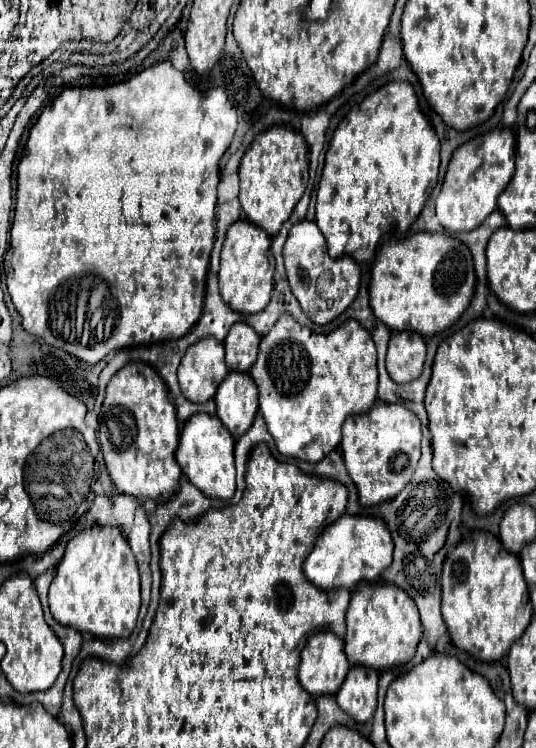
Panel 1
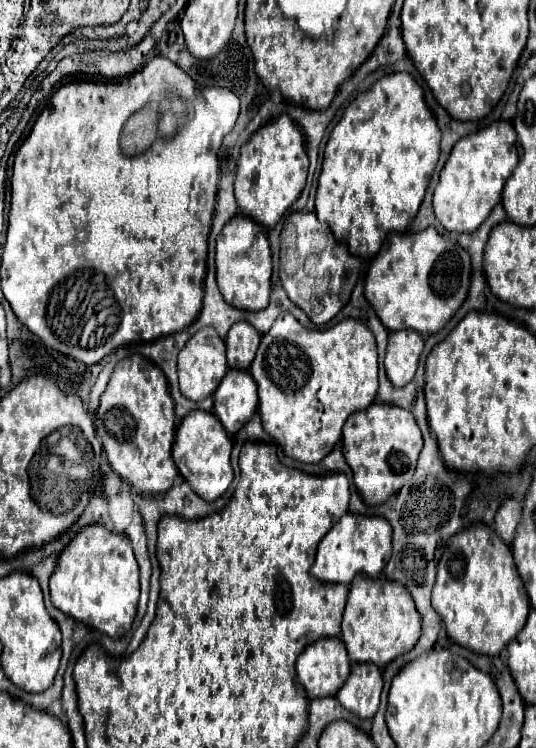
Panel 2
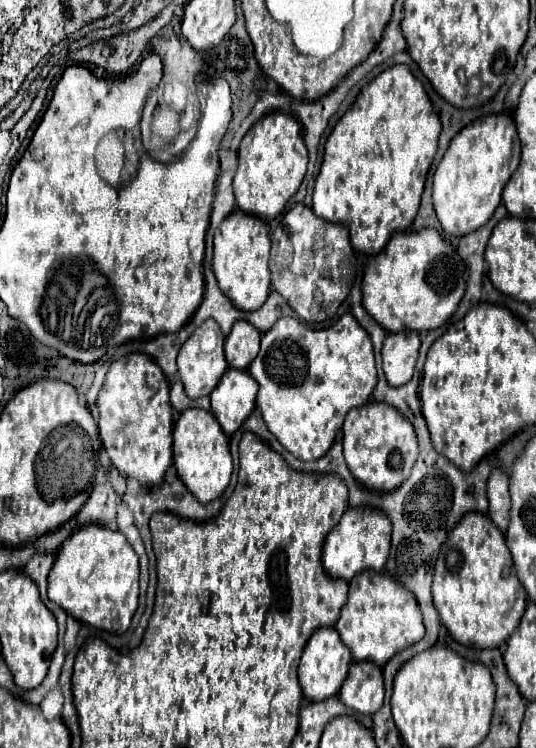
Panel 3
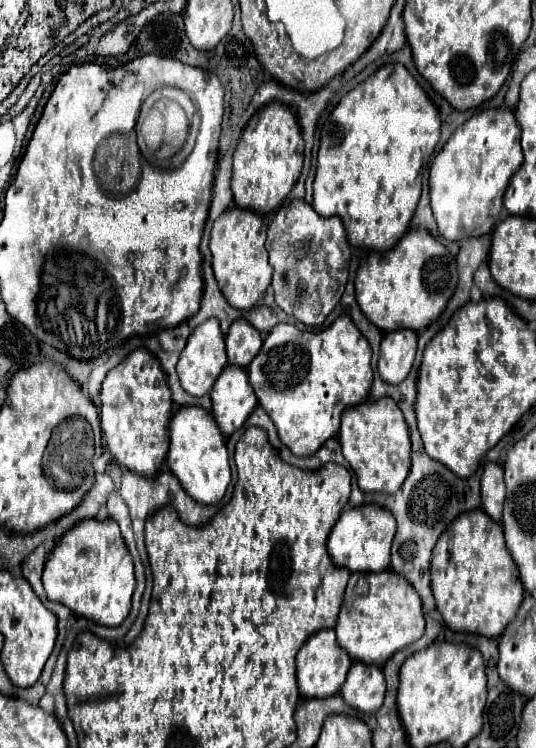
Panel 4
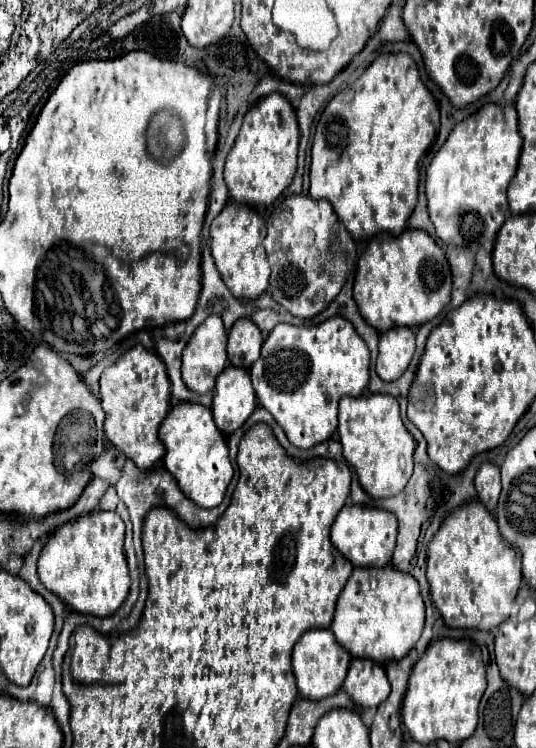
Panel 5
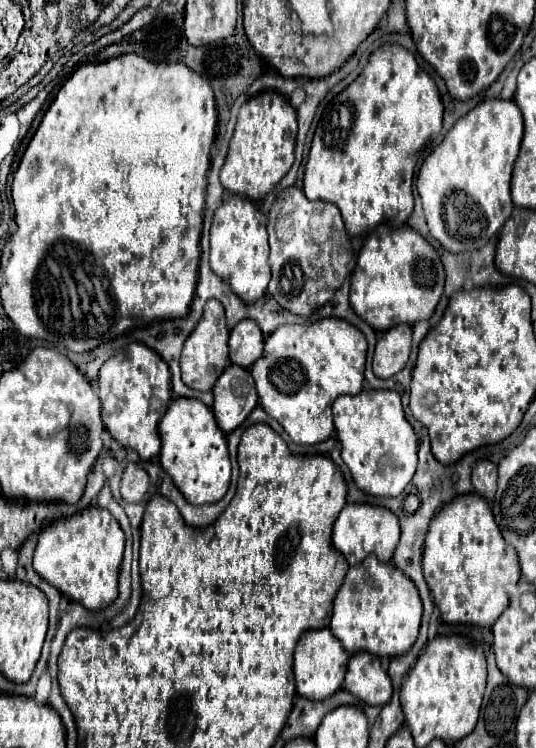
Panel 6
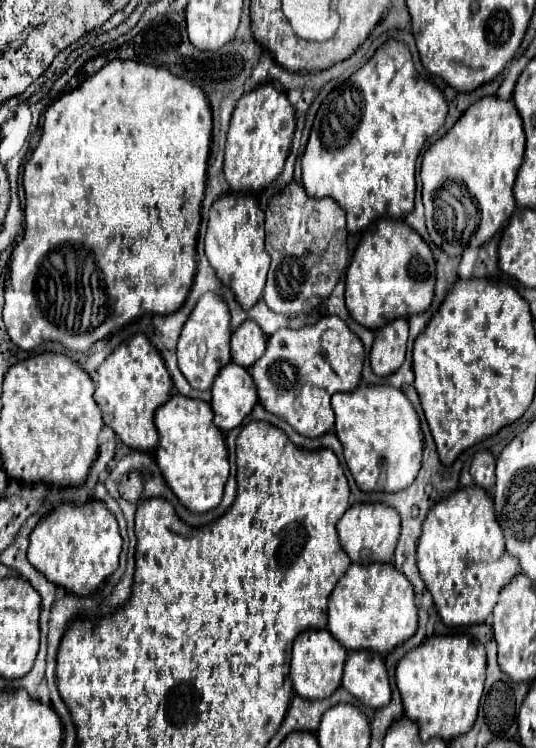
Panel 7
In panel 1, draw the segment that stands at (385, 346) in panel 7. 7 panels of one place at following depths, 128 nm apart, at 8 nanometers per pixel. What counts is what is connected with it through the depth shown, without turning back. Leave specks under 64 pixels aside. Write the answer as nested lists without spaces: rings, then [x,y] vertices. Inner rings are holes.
[[[396,332],[388,344],[386,370],[396,384],[406,384],[420,376],[426,358],[426,344],[418,332]]]

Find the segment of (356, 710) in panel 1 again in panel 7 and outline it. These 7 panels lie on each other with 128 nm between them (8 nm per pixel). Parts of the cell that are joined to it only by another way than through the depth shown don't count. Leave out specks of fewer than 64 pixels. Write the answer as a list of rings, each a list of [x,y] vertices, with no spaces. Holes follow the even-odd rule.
[[[350,652],[344,664],[342,686],[362,704],[382,708],[390,700],[390,682],[384,656],[378,652]]]

